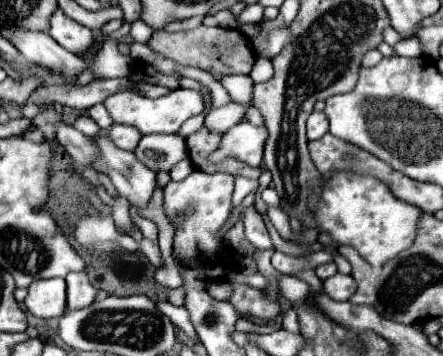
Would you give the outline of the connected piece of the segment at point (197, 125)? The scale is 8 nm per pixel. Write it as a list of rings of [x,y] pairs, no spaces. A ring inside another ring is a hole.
[[[202,112],[197,116],[194,116],[186,120],[186,122],[184,122],[180,130],[177,132],[177,134],[180,134],[180,136],[187,137],[192,133],[198,131],[204,124],[206,114],[206,112]]]

